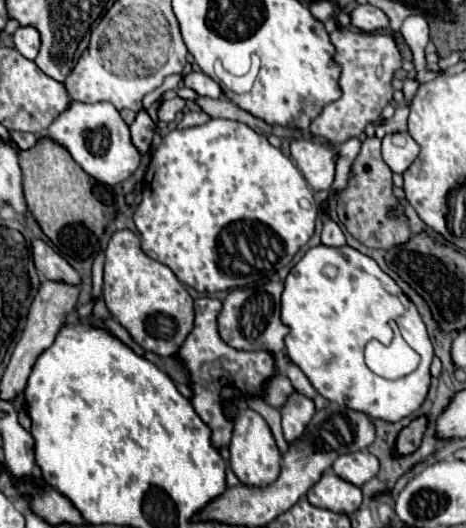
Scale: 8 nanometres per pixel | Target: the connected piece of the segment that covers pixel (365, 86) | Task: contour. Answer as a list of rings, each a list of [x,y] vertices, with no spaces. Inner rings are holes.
[[[350,27],[334,29],[330,41],[336,49],[334,61],[340,65],[340,99],[322,107],[322,111],[310,121],[310,133],[326,143],[342,145],[352,137],[360,137],[368,123],[380,119],[384,107],[392,101],[392,77],[402,69],[402,55],[394,35],[388,33],[364,33]]]

